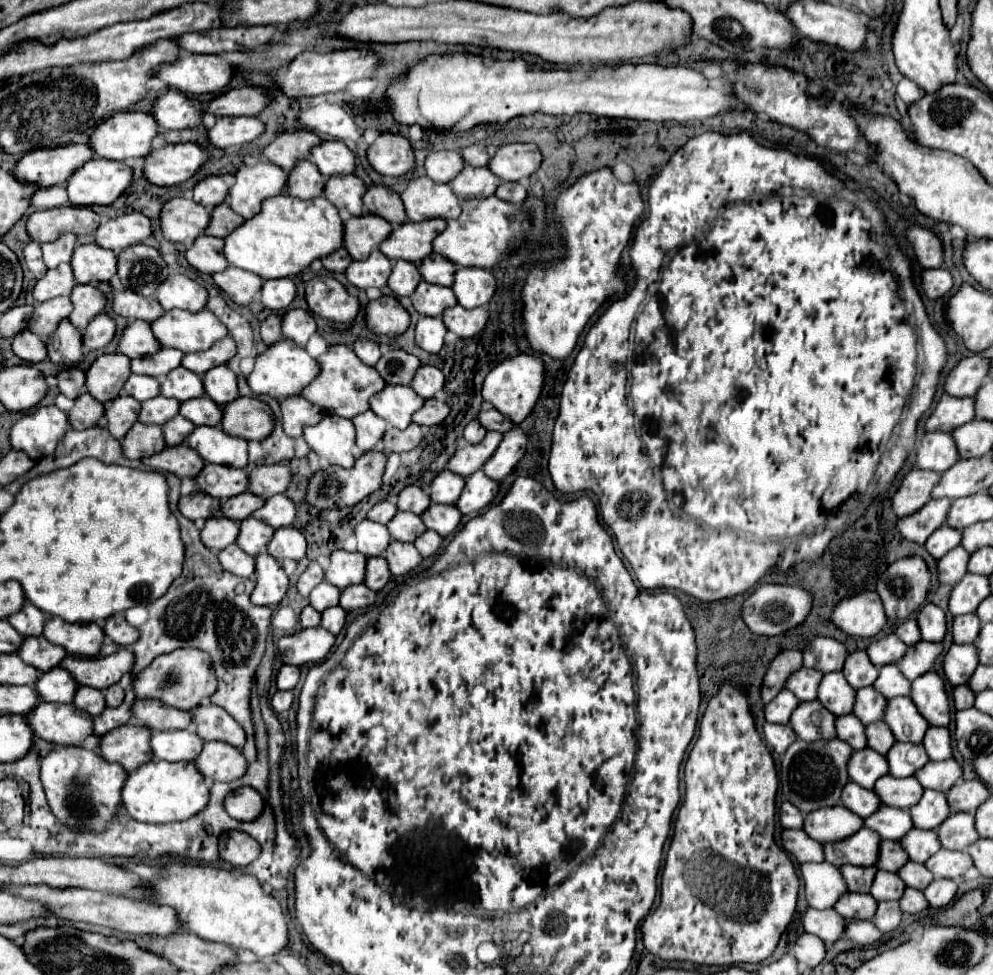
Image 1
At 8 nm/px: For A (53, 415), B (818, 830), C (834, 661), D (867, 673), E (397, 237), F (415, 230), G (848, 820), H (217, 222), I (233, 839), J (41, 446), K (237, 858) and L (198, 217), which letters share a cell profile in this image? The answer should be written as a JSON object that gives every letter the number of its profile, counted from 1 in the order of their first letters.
{"A":1,"B":2,"C":3,"D":4,"E":5,"F":5,"G":2,"H":6,"I":7,"J":1,"K":7,"L":8}

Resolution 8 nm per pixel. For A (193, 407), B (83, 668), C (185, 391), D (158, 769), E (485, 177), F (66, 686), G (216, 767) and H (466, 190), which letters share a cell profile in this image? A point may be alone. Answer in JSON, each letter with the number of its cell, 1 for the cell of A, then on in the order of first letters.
{"A":1,"B":2,"C":3,"D":4,"E":5,"F":6,"G":7,"H":5}

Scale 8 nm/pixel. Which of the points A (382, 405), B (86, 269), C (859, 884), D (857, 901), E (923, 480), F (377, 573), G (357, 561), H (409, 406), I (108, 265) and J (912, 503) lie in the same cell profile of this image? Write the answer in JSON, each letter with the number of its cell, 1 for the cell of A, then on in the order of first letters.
{"A":1,"B":2,"C":3,"D":4,"E":5,"F":6,"G":7,"H":1,"I":2,"J":5}

